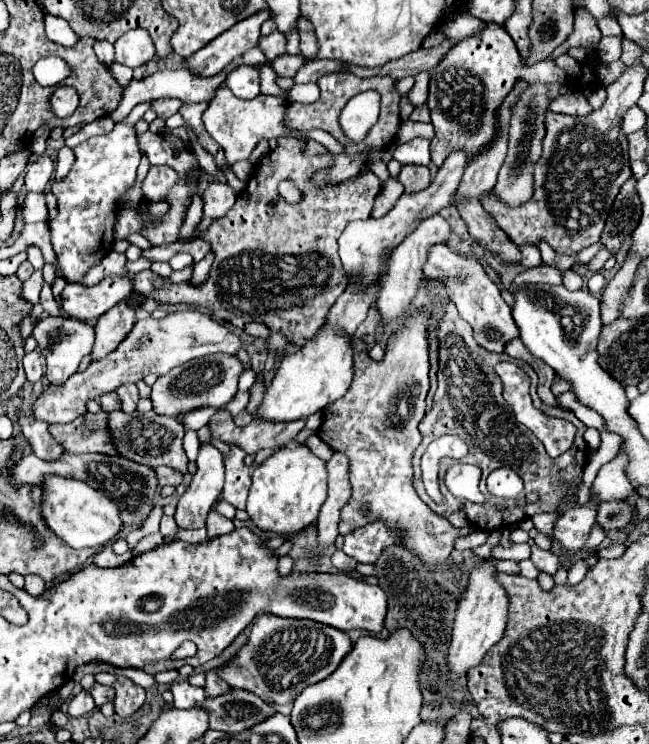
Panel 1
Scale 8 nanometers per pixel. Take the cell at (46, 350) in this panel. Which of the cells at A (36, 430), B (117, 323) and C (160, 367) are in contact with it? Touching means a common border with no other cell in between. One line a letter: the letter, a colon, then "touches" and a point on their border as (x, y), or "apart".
A: apart
B: touches (93, 342)
C: touches (63, 382)

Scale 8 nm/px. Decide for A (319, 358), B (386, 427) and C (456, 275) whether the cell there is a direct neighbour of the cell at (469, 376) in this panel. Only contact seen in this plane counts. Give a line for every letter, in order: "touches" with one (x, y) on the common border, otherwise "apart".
A: apart
B: touches (411, 460)
C: touches (468, 326)

